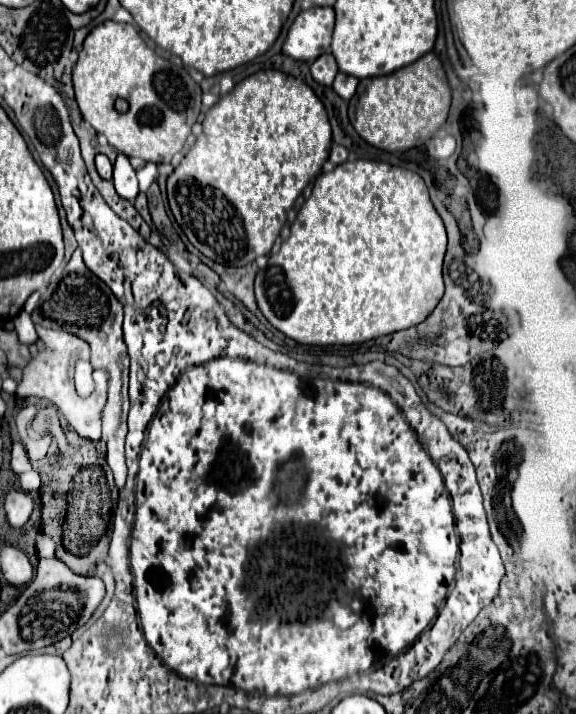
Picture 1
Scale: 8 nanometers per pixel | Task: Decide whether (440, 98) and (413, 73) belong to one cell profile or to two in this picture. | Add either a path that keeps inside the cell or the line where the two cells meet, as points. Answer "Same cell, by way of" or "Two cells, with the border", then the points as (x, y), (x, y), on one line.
Same cell, by way of (424, 86)

